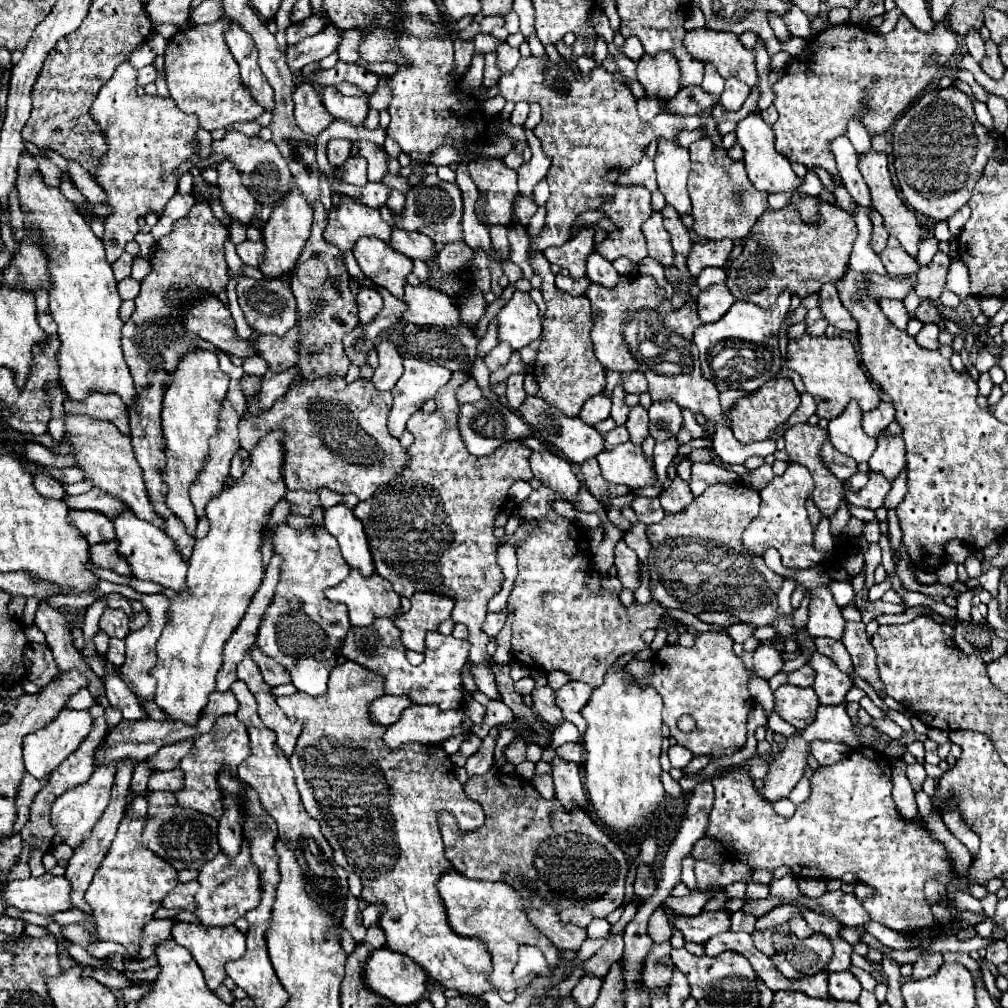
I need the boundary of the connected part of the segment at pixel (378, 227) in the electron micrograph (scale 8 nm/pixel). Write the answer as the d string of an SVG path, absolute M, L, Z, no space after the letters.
M339 196L339 204L335 204L329 212L329 224L323 236L341 252L347 252L353 250L355 242L363 236L375 236L389 242L391 226L381 220L379 210L367 208L353 198Z

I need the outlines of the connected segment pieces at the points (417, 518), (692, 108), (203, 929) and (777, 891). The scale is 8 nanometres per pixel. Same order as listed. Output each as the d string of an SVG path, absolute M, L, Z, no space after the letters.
M453 372L451 380L447 386L443 386L437 396L437 410L433 414L423 414L421 410L415 412L407 420L407 430L415 436L415 442L407 448L409 462L403 468L403 474L397 476L395 480L389 480L383 484L369 500L363 500L355 506L355 516L363 522L375 572L389 580L393 584L393 590L399 596L411 598L417 590L427 590L427 592L437 592L437 594L447 594L455 598L455 610L451 612L451 618L455 622L463 622L469 628L469 660L473 664L489 664L495 674L495 682L501 694L501 700L513 710L515 718L523 720L527 726L531 726L535 732L545 730L541 722L535 720L533 708L523 704L521 694L513 690L513 680L509 676L509 666L507 664L497 664L493 658L487 654L487 644L489 636L483 634L481 624L487 616L487 602L493 594L501 590L503 584L503 572L497 564L497 546L495 546L495 516L499 514L501 506L507 500L507 492L513 482L517 480L531 480L531 468L529 468L529 454L531 450L525 448L519 442L507 442L505 446L499 446L491 456L471 456L461 440L459 428L457 428L457 412L459 404L455 398L457 388L467 380L467 372Z
M687 86L681 88L673 100L665 102L665 106L675 114L691 116L691 114L699 114L703 108L713 108L717 102L719 98L707 94L701 86Z
M177 922L173 926L173 940L181 946L185 946L191 956L195 958L195 962L199 964L199 968L205 974L205 982L209 990L215 990L223 984L227 972L225 972L225 964L229 960L237 960L243 956L245 952L245 936L235 928L235 926L223 926L223 928L213 928L213 926L197 926L197 924L189 924L189 922Z
M787 874L781 880L773 880L769 884L769 890L771 890L771 896L779 900L777 906L783 906L783 904L799 904L801 898L803 898L803 894L797 888L797 878L793 874Z

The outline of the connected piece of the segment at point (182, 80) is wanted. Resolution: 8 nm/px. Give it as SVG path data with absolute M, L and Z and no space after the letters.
M221 18L207 26L189 26L179 30L165 50L165 78L169 86L169 96L175 100L177 108L195 114L199 118L199 126L207 132L229 128L235 122L257 120L263 108L255 104L255 98L247 88L243 88L243 80L239 80L239 66L235 64L225 40L223 32L227 30L229 20Z

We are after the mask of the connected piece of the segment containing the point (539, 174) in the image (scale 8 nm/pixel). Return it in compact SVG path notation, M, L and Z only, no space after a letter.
M525 130L525 134L527 134L527 144L529 144L529 148L531 148L531 152L533 152L533 158L531 158L529 162L521 164L519 170L517 170L517 172L519 172L519 192L521 192L523 196L527 196L527 194L525 194L527 188L533 190L535 184L545 178L545 174L547 174L547 170L549 170L549 166L551 166L551 160L549 160L549 158L543 154L543 150L541 150L539 138L535 138L535 134L533 134L531 130Z

